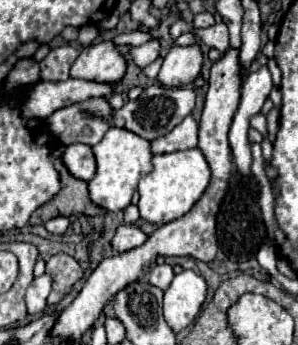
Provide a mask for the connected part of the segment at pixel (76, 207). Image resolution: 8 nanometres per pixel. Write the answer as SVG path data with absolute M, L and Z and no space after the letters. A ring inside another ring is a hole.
M56 160L56 170L60 172L62 190L60 190L60 194L56 194L50 202L46 202L44 206L40 206L30 216L30 224L46 224L50 218L56 218L56 216L66 216L68 218L70 214L84 214L84 216L106 214L104 208L96 206L90 200L88 184L84 180L74 178L66 170L66 166L62 164L62 160Z

